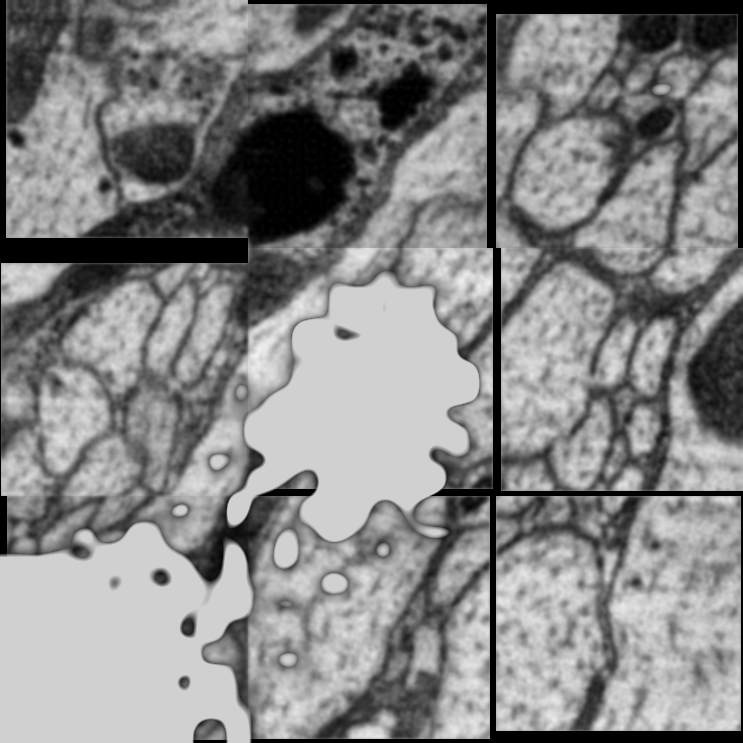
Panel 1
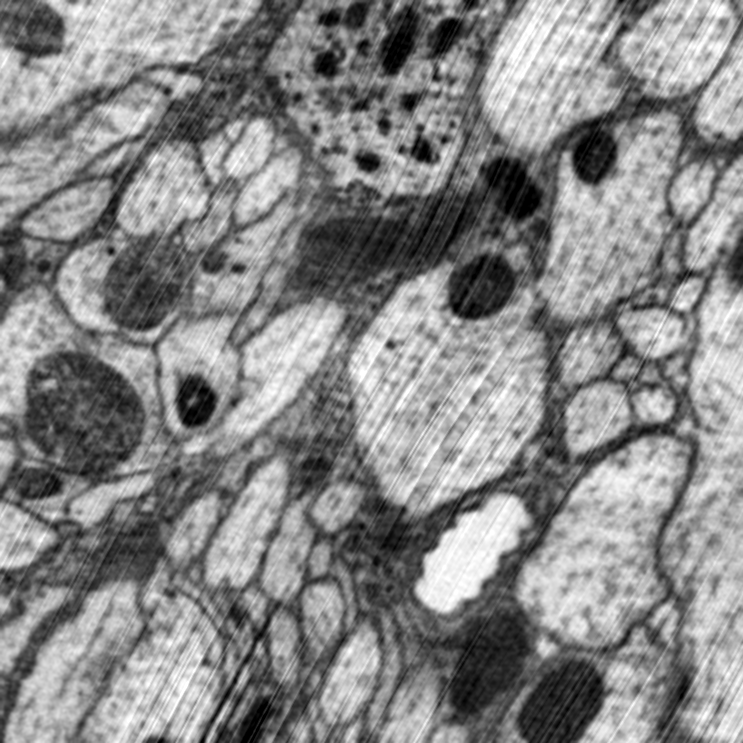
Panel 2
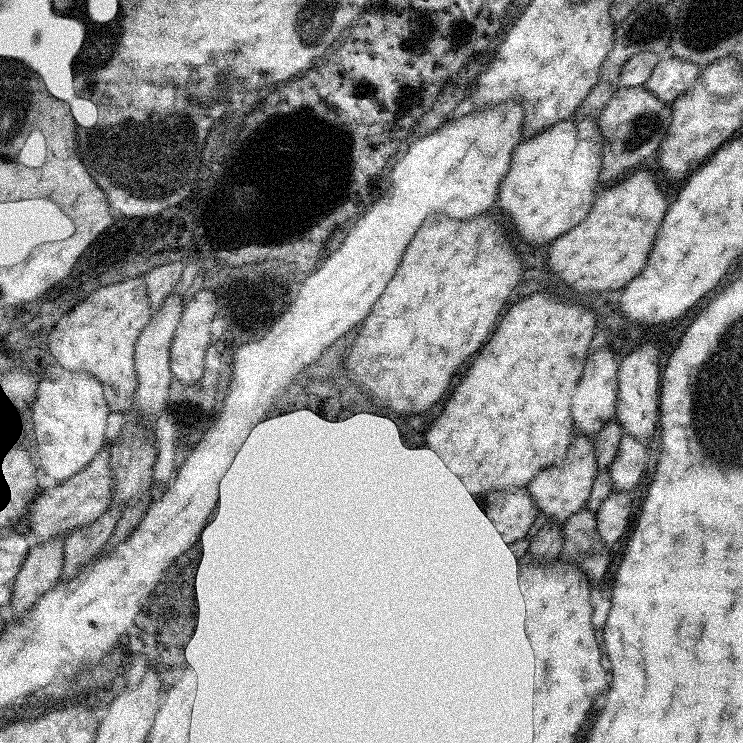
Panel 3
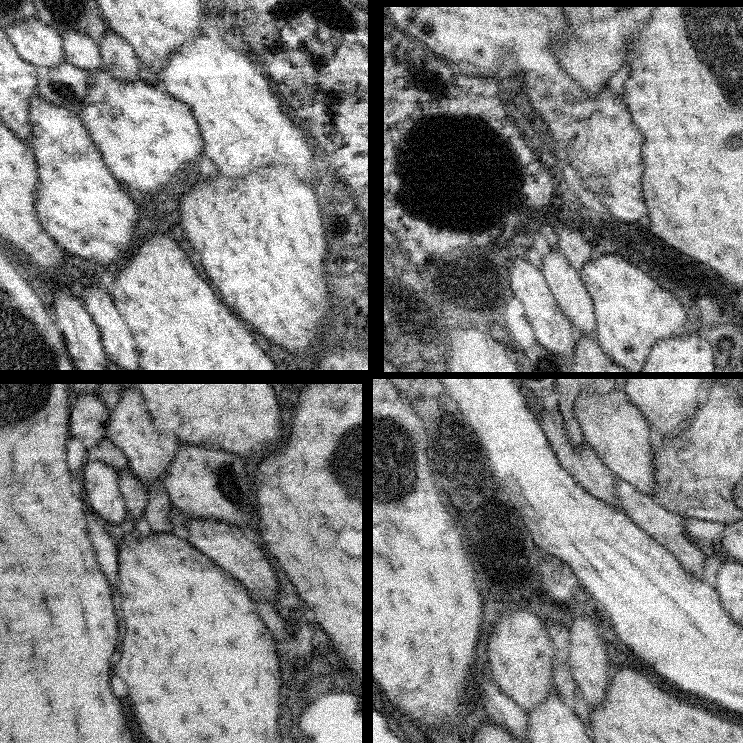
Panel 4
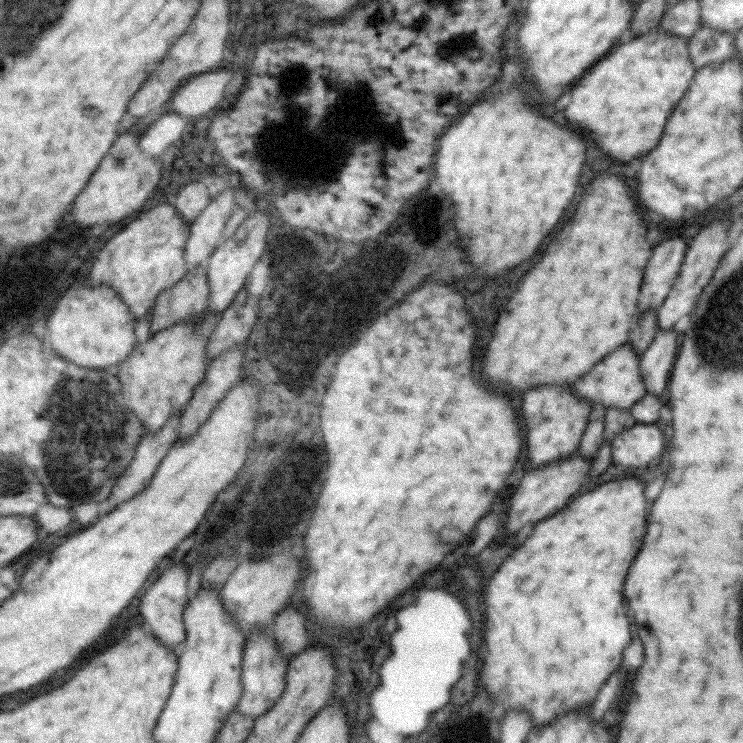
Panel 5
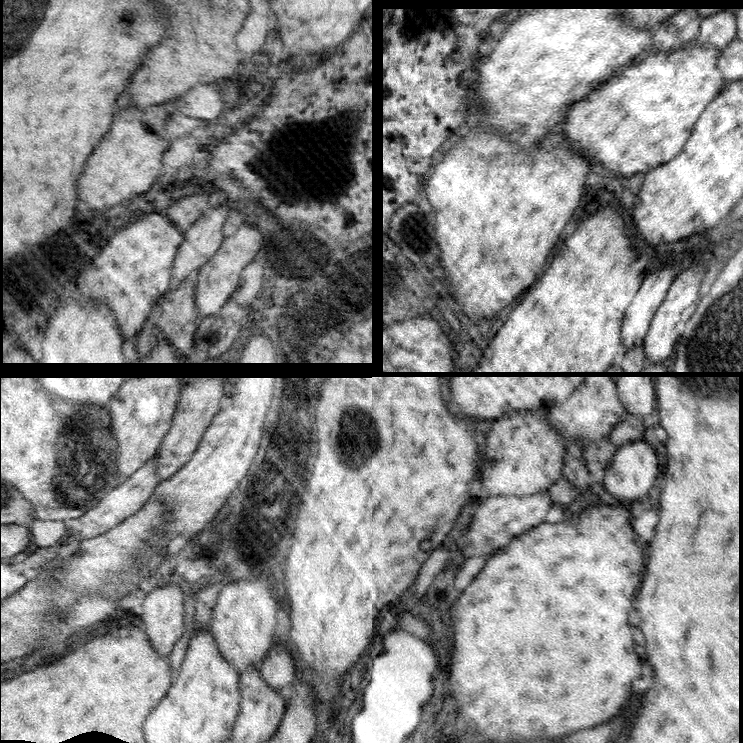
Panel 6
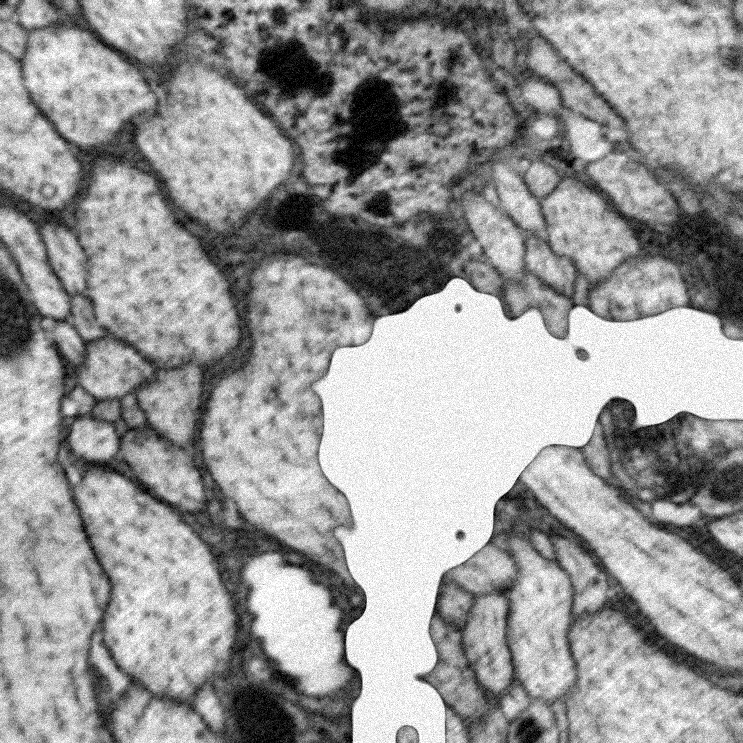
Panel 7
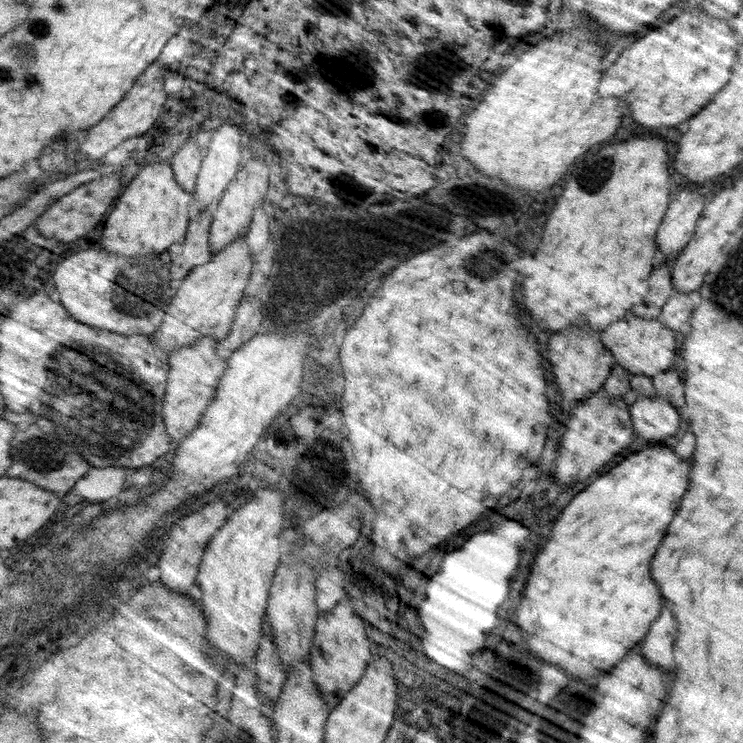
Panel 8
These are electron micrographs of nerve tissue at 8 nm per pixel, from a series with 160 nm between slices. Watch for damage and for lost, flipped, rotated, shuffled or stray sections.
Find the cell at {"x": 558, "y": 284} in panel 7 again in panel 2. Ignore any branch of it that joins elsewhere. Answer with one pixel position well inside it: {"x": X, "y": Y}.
{"x": 199, "y": 234}

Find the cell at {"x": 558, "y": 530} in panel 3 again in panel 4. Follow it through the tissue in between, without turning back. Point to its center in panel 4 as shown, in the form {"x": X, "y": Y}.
{"x": 157, "y": 509}

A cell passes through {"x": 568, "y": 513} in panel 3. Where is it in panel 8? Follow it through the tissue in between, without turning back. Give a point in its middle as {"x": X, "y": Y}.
{"x": 643, "y": 347}

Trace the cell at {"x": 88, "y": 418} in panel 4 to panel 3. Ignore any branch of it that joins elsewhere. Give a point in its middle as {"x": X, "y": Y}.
{"x": 627, "y": 467}

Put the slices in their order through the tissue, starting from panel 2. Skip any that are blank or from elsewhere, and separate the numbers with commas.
2, 8, 7, 5, 6, 4, 1, 3

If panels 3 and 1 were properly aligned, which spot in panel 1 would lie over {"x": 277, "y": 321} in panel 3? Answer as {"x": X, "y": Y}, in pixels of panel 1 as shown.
{"x": 275, "y": 314}

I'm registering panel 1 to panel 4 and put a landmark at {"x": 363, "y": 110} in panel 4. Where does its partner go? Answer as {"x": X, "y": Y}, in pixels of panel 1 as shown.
{"x": 366, "y": 116}

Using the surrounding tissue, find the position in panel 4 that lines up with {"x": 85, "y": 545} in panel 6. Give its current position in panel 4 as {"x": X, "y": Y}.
{"x": 658, "y": 550}

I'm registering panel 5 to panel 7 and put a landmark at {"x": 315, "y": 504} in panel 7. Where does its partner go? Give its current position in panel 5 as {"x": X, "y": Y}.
{"x": 420, "y": 498}

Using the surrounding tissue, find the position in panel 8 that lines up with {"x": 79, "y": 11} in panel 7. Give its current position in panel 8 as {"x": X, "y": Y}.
{"x": 662, "y": 13}

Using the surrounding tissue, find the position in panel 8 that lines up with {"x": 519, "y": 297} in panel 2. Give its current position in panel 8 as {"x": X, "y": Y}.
{"x": 523, "y": 271}

